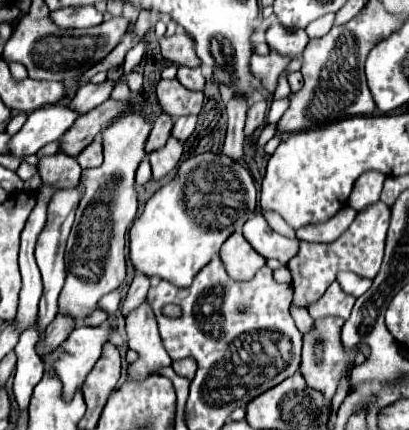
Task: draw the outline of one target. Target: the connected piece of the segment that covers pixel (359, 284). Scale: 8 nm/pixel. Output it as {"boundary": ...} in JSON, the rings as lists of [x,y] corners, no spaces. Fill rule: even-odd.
{"boundary":[[[338,273],[336,281],[340,283],[344,292],[357,298],[372,285],[370,279],[362,279],[360,275],[354,275],[354,273]]]}

